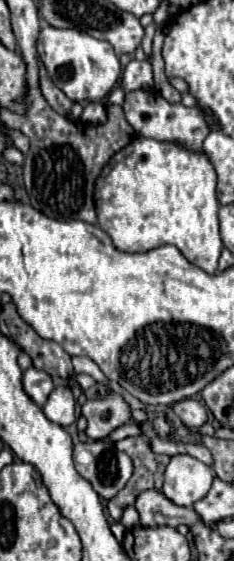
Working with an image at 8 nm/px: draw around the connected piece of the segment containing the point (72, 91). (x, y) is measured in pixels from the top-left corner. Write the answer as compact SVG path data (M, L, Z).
M44 25L38 37L38 57L46 65L48 75L56 83L56 87L60 87L70 101L78 103L104 101L122 73L120 59L110 43L98 41L76 29L58 29Z

